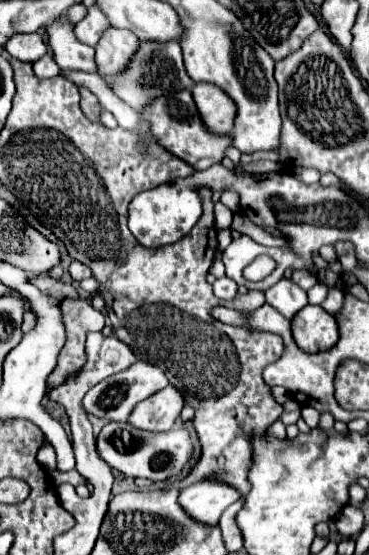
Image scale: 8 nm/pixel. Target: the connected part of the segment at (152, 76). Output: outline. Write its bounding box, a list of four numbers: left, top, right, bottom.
[103,41,193,113]

